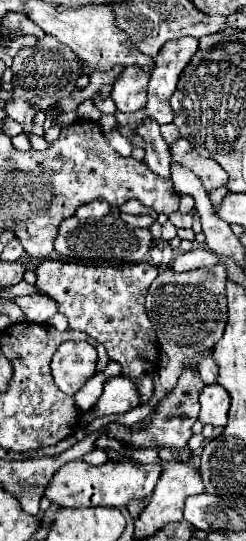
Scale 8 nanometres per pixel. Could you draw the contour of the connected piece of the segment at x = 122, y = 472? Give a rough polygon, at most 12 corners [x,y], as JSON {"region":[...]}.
{"region":[[68,462],[46,498],[62,508],[126,506],[152,494],[160,464]]}

